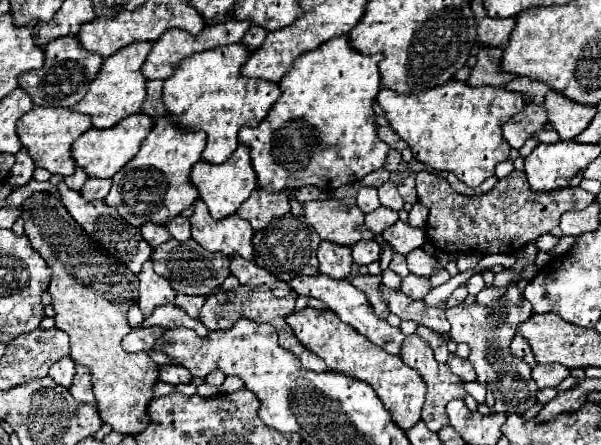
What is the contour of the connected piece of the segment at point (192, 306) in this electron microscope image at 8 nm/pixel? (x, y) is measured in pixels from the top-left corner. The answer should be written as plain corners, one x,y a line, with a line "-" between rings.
177,292
177,296
175,296
175,304
177,306
181,306
191,318
199,318
197,314
199,314
199,308
203,306
203,296
187,296
187,294
181,294
181,292

